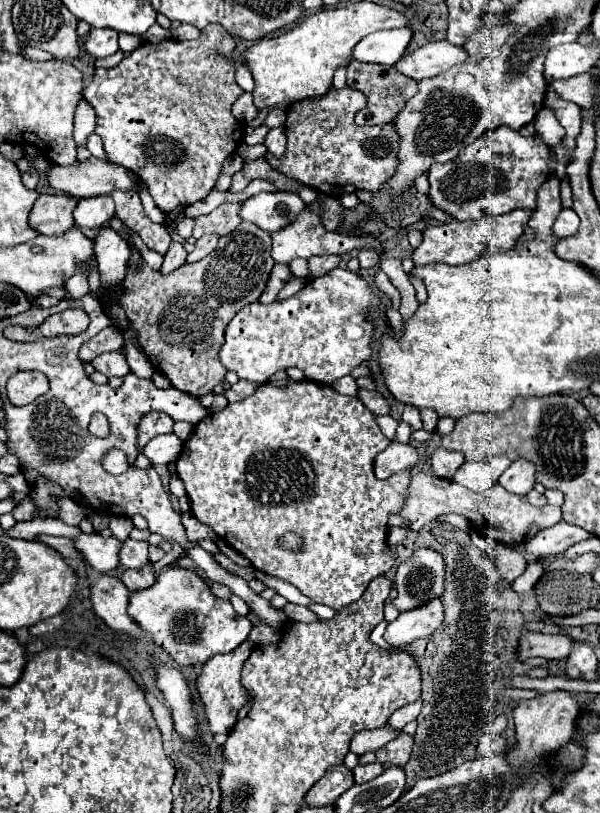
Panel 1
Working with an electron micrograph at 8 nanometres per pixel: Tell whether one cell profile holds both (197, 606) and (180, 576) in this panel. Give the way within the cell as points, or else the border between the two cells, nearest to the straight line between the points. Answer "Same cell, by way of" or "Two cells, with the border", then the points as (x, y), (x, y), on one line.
Same cell, by way of (182, 592)

